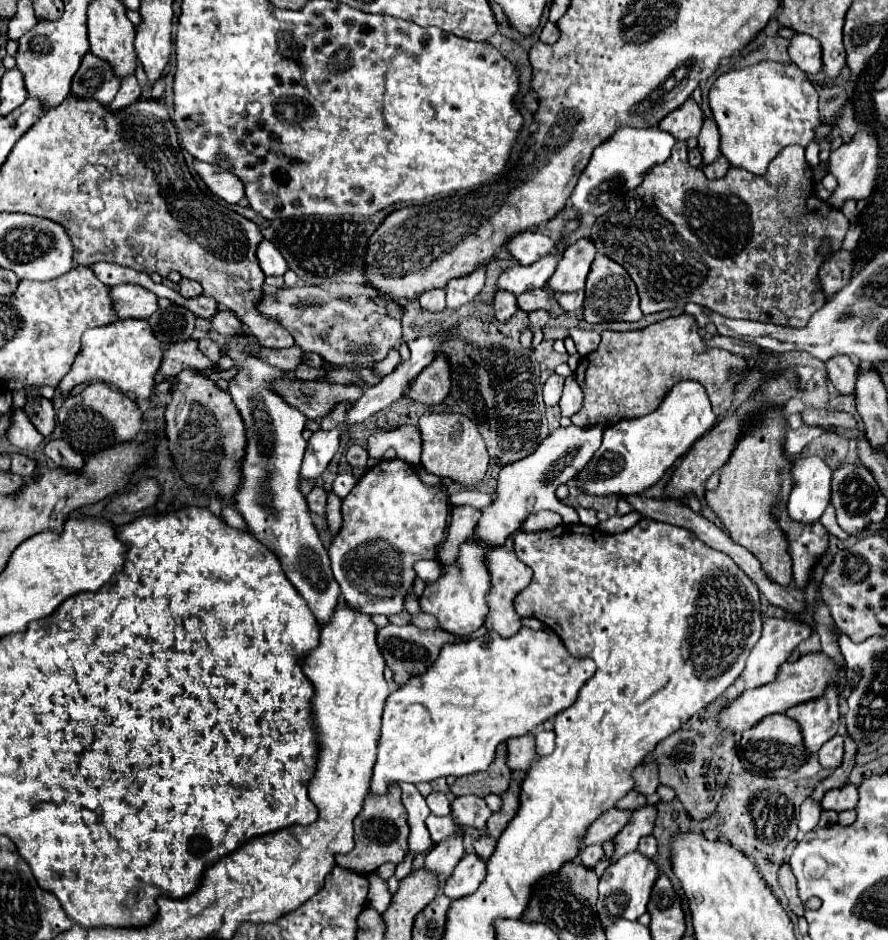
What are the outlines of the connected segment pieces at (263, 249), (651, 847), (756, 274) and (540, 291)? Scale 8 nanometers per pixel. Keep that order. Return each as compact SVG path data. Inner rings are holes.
M263 240L257 248L257 260L265 276L283 276L287 272L287 262L281 252L267 240Z
M653 834L641 838L641 842L639 842L639 852L641 852L641 854L647 854L649 858L653 858L653 856L657 854L657 840L655 840Z
M679 142L679 146L673 148L671 156L667 158L667 162L653 166L643 182L637 186L635 194L627 194L627 198L623 198L621 204L617 204L613 210L609 210L607 214L599 216L591 228L591 238L595 240L597 252L611 258L613 262L621 264L627 274L631 276L631 280L637 286L639 298L641 298L641 310L643 314L653 314L653 312L661 312L661 310L671 310L671 308L683 308L685 304L693 302L693 304L701 304L711 308L713 312L725 316L725 318L741 318L741 320L757 320L757 322L771 322L771 324L779 324L779 326L791 326L791 328L803 328L809 318L825 304L825 296L823 292L817 294L819 288L819 266L827 260L827 256L835 254L841 250L841 242L847 234L849 228L849 220L845 218L845 214L823 202L817 192L815 192L815 182L813 182L813 170L805 160L805 148L803 146L785 146L769 164L767 172L763 176L755 176L743 168L729 168L729 172L719 178L719 180L709 180L701 168L693 168L687 162L687 142ZM823 240L829 240L829 252L821 254L819 248L823 244Z
M537 288L537 290L529 290L527 294L519 294L517 296L517 304L525 312L533 312L537 308L547 308L547 310L551 310L551 316L563 314L563 310L559 310L557 298L555 296L549 296L545 292L545 288Z

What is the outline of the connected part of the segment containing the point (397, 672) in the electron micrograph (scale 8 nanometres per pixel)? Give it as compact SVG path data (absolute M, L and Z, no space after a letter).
M387 624L385 628L379 628L377 630L377 644L379 644L379 650L387 662L387 666L393 670L393 680L395 684L403 686L409 678L413 676L419 676L423 674L431 662L437 660L441 648L445 644L455 644L455 642L463 642L465 638L461 636L453 636L453 634L447 634L443 630L419 630L417 626L395 626L395 624Z

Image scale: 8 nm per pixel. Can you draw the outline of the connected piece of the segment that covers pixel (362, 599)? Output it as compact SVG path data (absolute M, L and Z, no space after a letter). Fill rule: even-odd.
M403 460L379 462L369 468L355 488L343 500L343 526L333 538L329 548L331 570L341 586L345 602L369 616L399 614L403 610L403 598L413 588L415 570L413 564L423 558L435 558L439 544L445 540L445 528L449 518L447 494L439 486L425 486L413 468Z

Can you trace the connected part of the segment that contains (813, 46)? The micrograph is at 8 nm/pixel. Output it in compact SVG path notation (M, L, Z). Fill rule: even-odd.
M795 34L789 42L791 62L797 64L805 74L821 72L821 46L819 40L807 34Z

